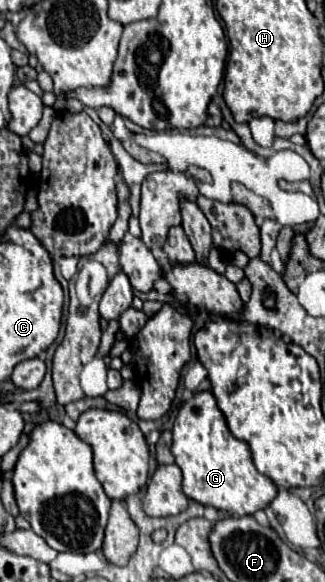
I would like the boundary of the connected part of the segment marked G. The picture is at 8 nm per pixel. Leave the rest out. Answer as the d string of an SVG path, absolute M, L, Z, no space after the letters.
M198 392L184 402L176 416L172 436L172 454L182 470L182 490L190 500L222 512L248 516L266 508L276 496L276 484L254 468L248 446L230 434L212 392Z

